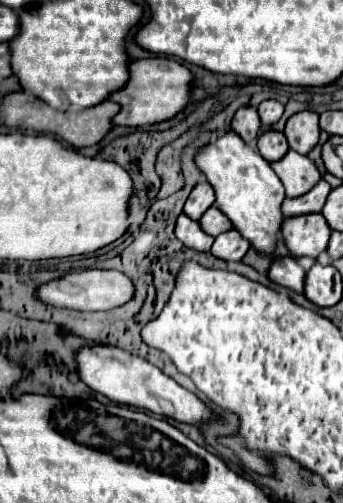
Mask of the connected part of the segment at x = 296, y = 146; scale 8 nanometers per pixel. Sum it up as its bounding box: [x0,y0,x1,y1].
[285,111,319,155]

